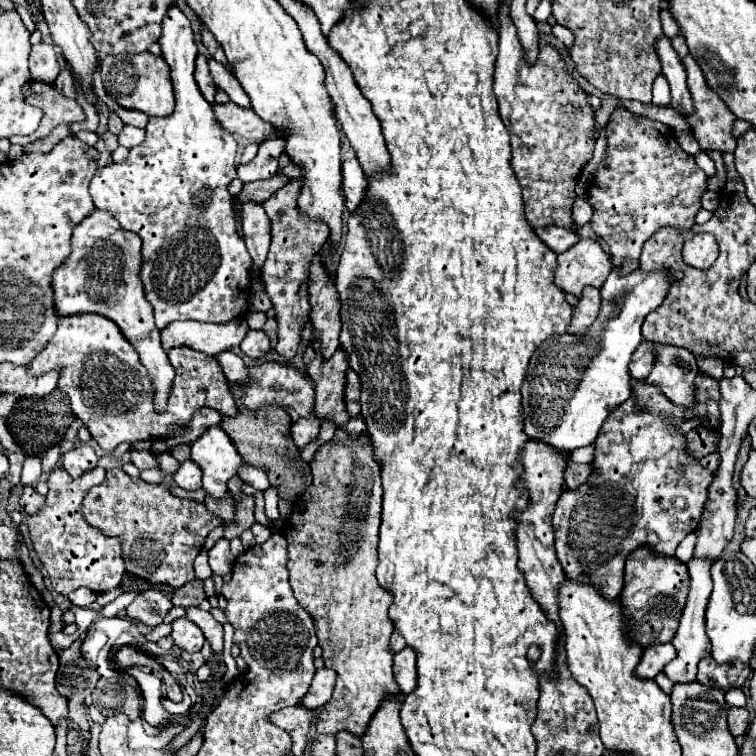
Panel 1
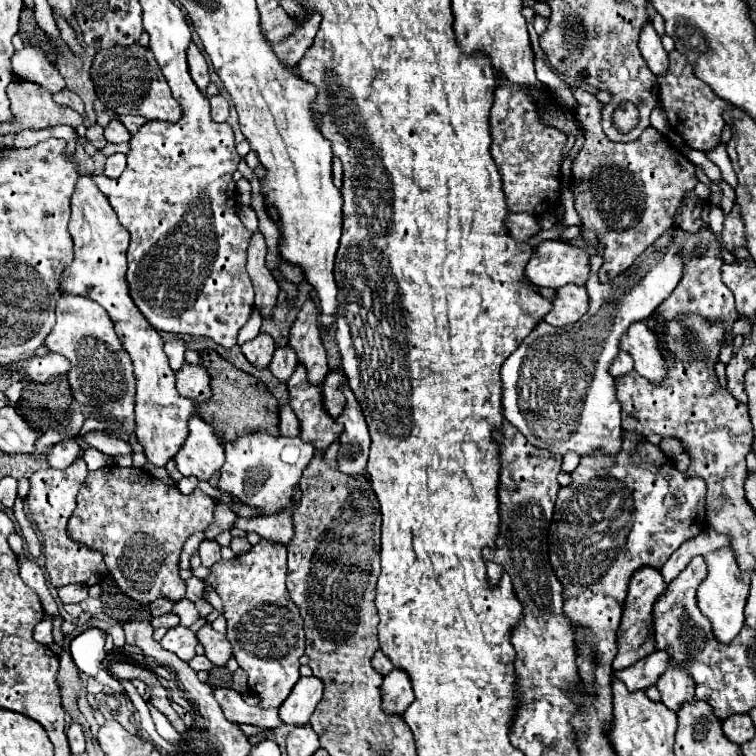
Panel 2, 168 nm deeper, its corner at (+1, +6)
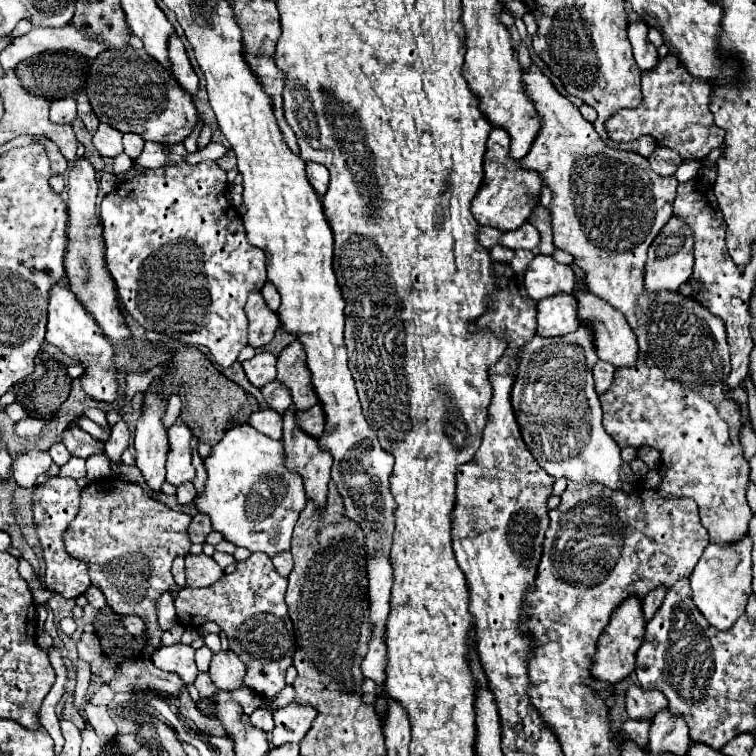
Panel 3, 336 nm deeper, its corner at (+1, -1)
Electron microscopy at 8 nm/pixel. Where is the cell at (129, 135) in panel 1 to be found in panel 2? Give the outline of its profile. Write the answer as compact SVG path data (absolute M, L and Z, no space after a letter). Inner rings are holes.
M112 119L106 125L104 137L106 137L108 143L124 143L124 141L130 141L130 133L124 129L124 125L118 119Z

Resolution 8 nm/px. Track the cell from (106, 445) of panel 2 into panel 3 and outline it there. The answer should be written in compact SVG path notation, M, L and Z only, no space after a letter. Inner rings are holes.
M80 428L66 430L60 440L66 444L70 454L78 456L78 458L90 458L94 454L104 454L104 442L90 436L88 432L84 432Z

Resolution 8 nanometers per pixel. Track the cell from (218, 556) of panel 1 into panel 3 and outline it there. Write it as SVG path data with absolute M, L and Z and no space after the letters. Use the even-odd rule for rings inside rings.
M188 554L186 556L186 584L188 586L208 586L214 584L220 576L224 574L224 570L214 562L214 558L206 556L206 554Z

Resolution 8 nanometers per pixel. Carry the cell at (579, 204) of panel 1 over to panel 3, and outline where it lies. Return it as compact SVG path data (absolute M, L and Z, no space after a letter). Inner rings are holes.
M494 246L494 248L490 248L490 254L496 256L496 262L504 262L504 264L512 262L512 258L514 258L512 248L506 248L506 246Z

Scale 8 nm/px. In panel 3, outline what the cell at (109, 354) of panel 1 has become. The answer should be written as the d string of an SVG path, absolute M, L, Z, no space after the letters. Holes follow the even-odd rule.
M56 284L50 290L46 342L60 348L66 356L78 360L80 366L84 366L84 374L80 376L80 384L82 384L82 390L86 396L90 396L98 402L106 402L106 404L114 404L122 396L120 394L122 386L118 382L120 376L118 376L118 368L114 362L114 348L112 348L110 340L102 334L96 320L84 310L80 300L66 286Z

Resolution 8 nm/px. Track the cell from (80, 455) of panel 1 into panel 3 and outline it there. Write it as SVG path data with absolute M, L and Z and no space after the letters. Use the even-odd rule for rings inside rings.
M30 450L26 454L20 454L18 460L14 462L14 478L20 486L30 488L34 486L34 480L48 472L52 466L52 458L48 452L40 452L40 450Z

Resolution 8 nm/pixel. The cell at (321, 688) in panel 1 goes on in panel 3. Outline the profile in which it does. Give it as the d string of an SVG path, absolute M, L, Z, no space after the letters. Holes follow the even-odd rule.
M290 702L288 706L276 710L272 744L282 746L286 742L300 742L310 730L314 718L316 718L316 710L312 706L302 706L296 702Z

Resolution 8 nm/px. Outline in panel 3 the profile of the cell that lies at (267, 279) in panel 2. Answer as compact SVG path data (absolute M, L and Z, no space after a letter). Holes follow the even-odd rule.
M260 290L250 292L250 298L246 302L246 316L250 320L248 344L254 348L266 346L274 338L276 328L280 326L280 318L268 308Z

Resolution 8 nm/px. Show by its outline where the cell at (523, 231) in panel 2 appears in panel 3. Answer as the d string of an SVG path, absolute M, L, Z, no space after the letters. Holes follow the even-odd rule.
M482 226L480 228L480 234L478 234L478 240L482 246L486 248L492 248L496 244L500 244L500 238L504 236L504 232L500 232L498 228L490 228L490 226Z

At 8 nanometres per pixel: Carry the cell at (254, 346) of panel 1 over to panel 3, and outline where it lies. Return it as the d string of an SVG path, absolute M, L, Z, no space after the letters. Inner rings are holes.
M266 350L256 352L256 356L242 362L242 366L244 366L244 372L246 372L248 380L256 388L262 388L264 384L268 384L276 378L276 356L266 352Z

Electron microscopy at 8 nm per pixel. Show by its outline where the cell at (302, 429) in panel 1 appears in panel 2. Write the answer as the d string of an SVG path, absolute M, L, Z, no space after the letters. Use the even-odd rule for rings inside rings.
M284 405L278 409L278 429L280 429L280 435L284 437L298 437L300 433L300 423L296 421L296 415L292 415L292 409L290 405Z

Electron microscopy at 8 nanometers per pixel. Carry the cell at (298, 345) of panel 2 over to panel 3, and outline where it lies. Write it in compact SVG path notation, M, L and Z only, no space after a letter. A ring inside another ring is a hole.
M290 342L278 356L278 376L290 388L296 410L308 410L318 402L318 396L312 388L312 376L308 372L308 364L304 360L304 350L300 342Z

